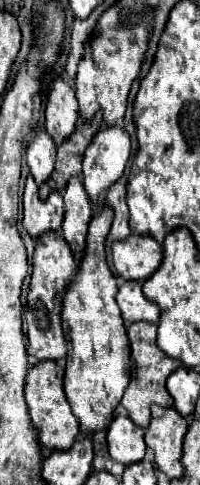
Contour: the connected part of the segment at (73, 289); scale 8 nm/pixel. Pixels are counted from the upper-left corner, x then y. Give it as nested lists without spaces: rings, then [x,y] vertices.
[[[72,177],[64,191],[62,237],[70,245],[76,261],[82,263],[62,301],[62,325],[68,341],[72,343],[72,357],[66,363],[64,391],[72,413],[80,421],[80,431],[86,435],[106,431],[110,427],[110,421],[114,419],[114,409],[118,407],[122,393],[130,381],[130,343],[116,303],[116,279],[106,265],[104,251],[112,217],[114,213],[108,207],[92,217],[92,205],[86,197],[86,191],[82,189],[82,181],[80,177]]]

